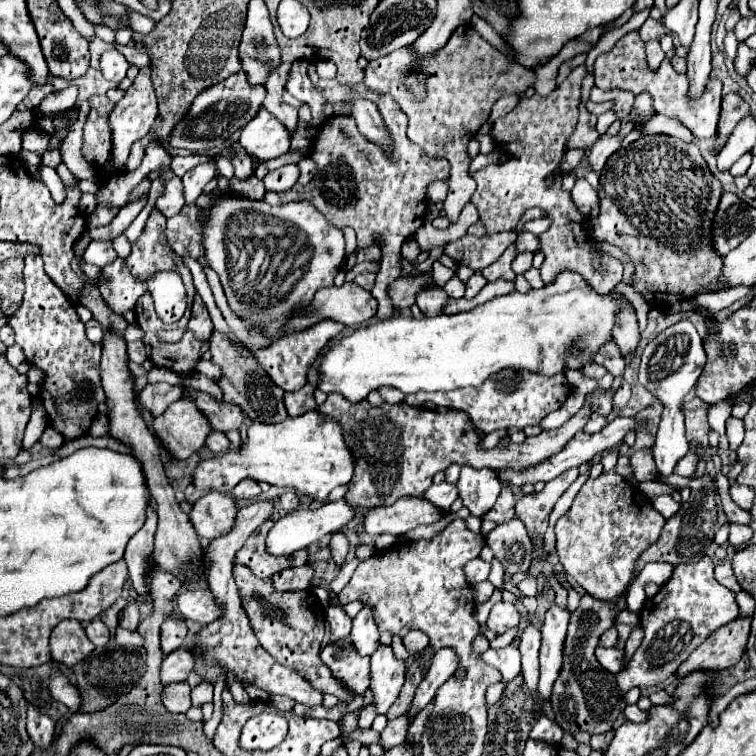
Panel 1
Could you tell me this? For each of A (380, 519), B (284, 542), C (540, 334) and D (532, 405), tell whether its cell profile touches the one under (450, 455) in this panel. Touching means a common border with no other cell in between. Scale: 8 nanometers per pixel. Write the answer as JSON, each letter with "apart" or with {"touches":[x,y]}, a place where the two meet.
{"A":{"touches":[396,501]},"B":{"touches":[351,503]},"C":{"touches":[346,397]},"D":{"touches":[467,415]}}

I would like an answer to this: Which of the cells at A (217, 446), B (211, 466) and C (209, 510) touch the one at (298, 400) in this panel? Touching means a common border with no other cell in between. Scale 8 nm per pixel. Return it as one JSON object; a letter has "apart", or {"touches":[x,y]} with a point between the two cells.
{"A":"apart","B":{"touches":[302,414]},"C":"apart"}

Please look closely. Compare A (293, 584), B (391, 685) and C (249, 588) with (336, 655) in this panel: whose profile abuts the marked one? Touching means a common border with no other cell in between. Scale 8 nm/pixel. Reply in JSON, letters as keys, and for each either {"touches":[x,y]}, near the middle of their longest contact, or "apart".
{"A":"apart","B":{"touches":[370,671]},"C":{"touches":[332,671]}}

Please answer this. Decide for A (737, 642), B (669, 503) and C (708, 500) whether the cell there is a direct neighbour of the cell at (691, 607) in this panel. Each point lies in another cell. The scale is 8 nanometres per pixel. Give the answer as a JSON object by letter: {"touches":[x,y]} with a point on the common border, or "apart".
{"A":{"touches":[704,641]},"B":"apart","C":{"touches":[690,562]}}

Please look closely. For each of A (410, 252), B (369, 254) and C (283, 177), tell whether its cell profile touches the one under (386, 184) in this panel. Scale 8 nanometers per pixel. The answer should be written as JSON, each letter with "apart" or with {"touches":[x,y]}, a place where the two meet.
{"A":{"touches":[401,248]},"B":{"touches":[376,246]},"C":{"touches":[283,190]}}

